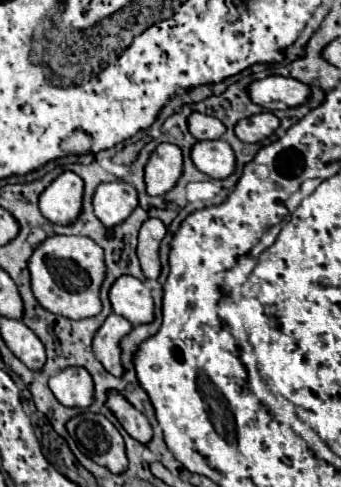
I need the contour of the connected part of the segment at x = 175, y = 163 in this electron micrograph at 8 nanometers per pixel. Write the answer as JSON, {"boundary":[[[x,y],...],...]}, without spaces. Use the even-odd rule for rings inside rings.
{"boundary":[[[159,143],[145,165],[145,185],[149,195],[167,193],[179,179],[183,167],[181,149],[173,143]]]}

